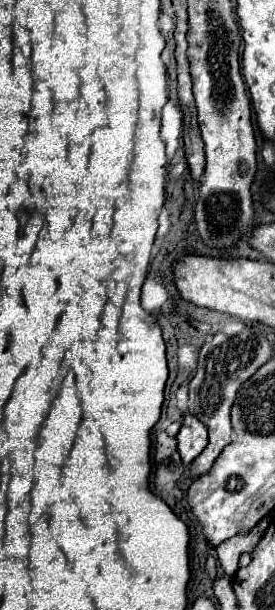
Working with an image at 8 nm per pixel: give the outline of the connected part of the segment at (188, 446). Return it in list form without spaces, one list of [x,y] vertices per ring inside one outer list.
[[[185,413],[181,429],[177,433],[177,451],[183,463],[189,465],[205,447],[207,447],[207,427],[191,413]]]

